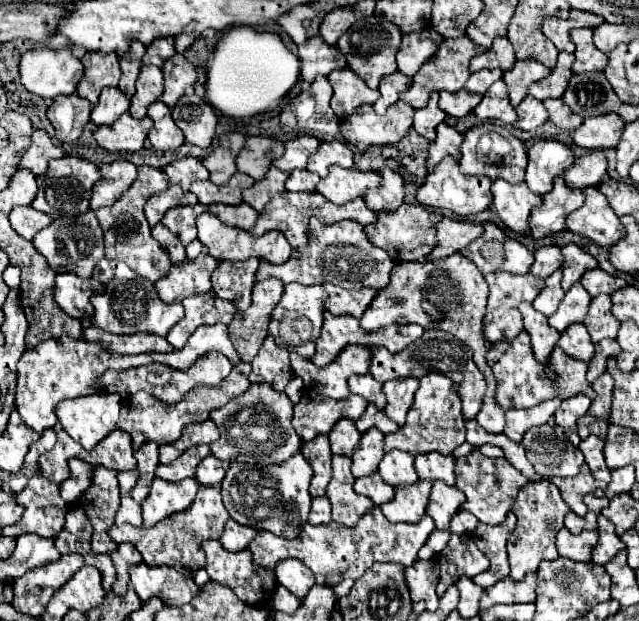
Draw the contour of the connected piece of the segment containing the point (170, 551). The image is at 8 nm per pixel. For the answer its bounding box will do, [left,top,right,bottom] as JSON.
[110,487,230,575]

